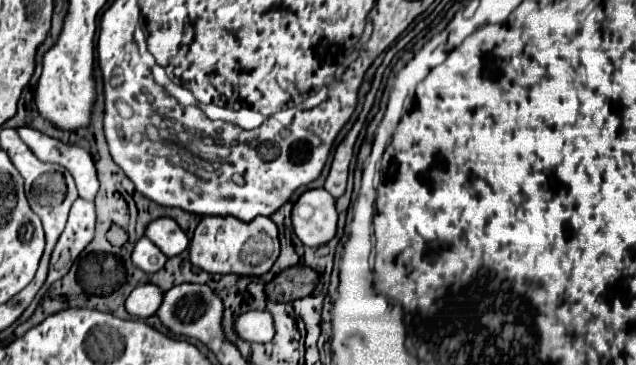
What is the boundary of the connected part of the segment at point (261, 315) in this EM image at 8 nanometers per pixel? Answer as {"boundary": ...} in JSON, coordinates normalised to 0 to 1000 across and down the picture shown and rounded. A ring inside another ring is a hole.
{"boundary":[[[393,849],[368,871],[368,910],[387,937],[425,937],[431,926],[428,866],[418,849]]]}

